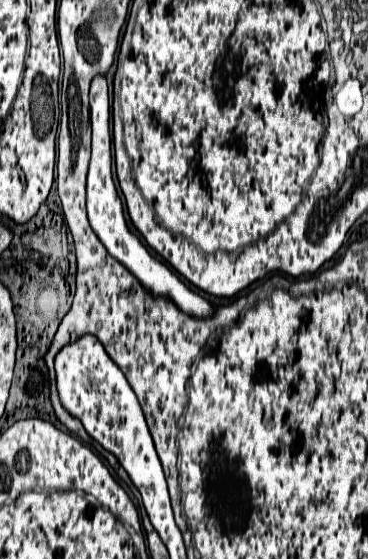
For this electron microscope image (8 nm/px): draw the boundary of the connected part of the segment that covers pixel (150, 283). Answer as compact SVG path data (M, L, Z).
M98 75L92 81L90 87L90 117L92 117L92 161L88 169L88 219L98 235L98 239L104 243L108 253L118 259L128 271L152 293L152 295L164 295L170 297L180 309L194 317L210 317L214 313L214 307L194 291L190 291L172 271L168 265L164 265L160 259L156 259L140 241L138 235L134 235L128 229L122 199L118 195L118 189L112 179L112 137L110 137L110 99L108 99L108 85L102 75Z

